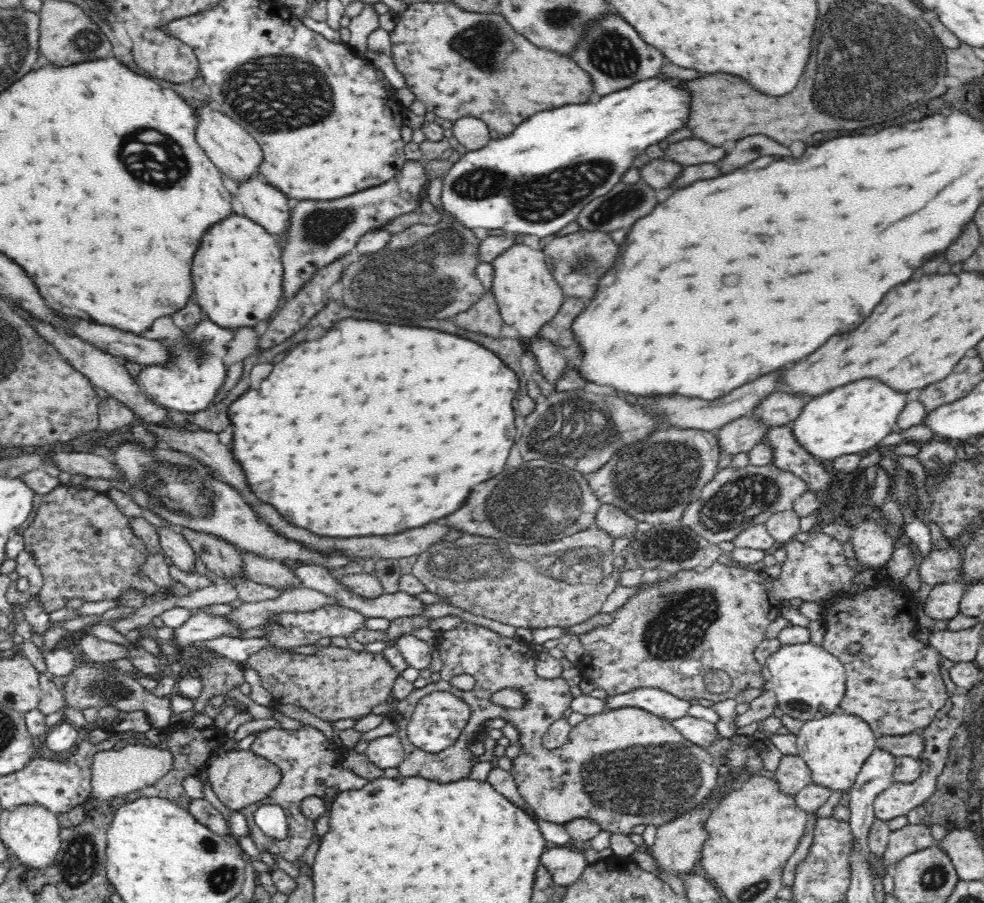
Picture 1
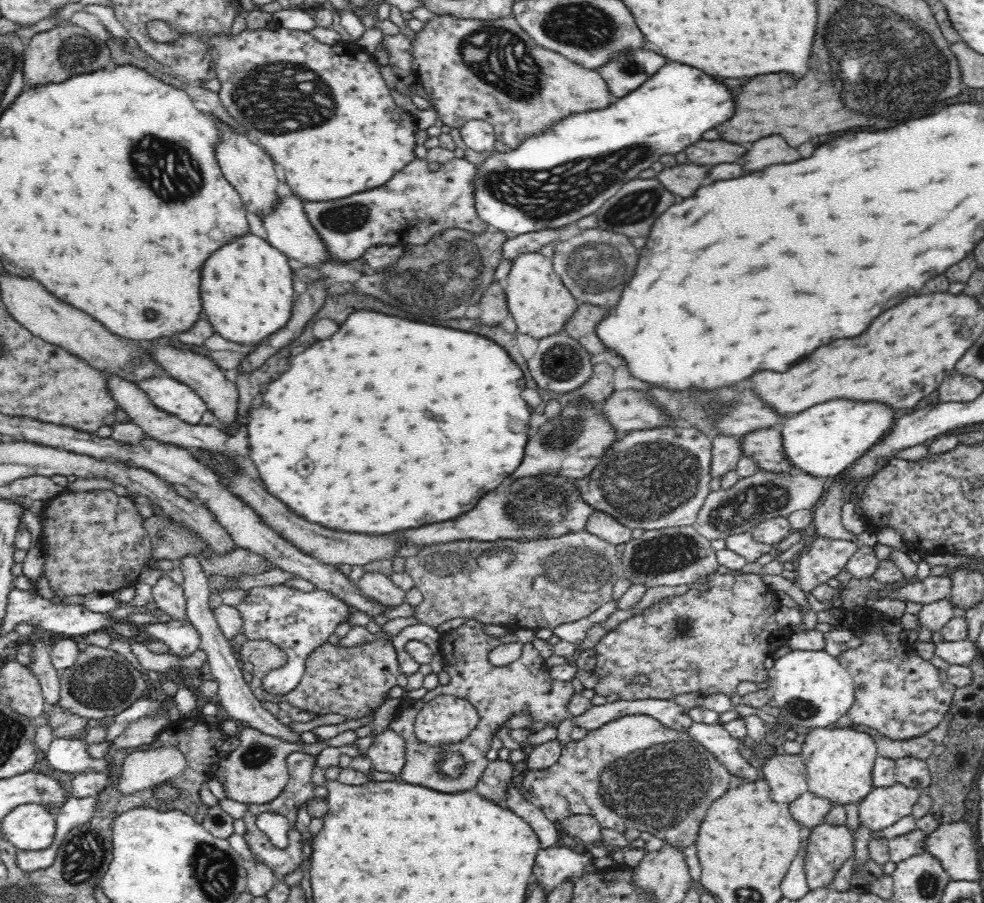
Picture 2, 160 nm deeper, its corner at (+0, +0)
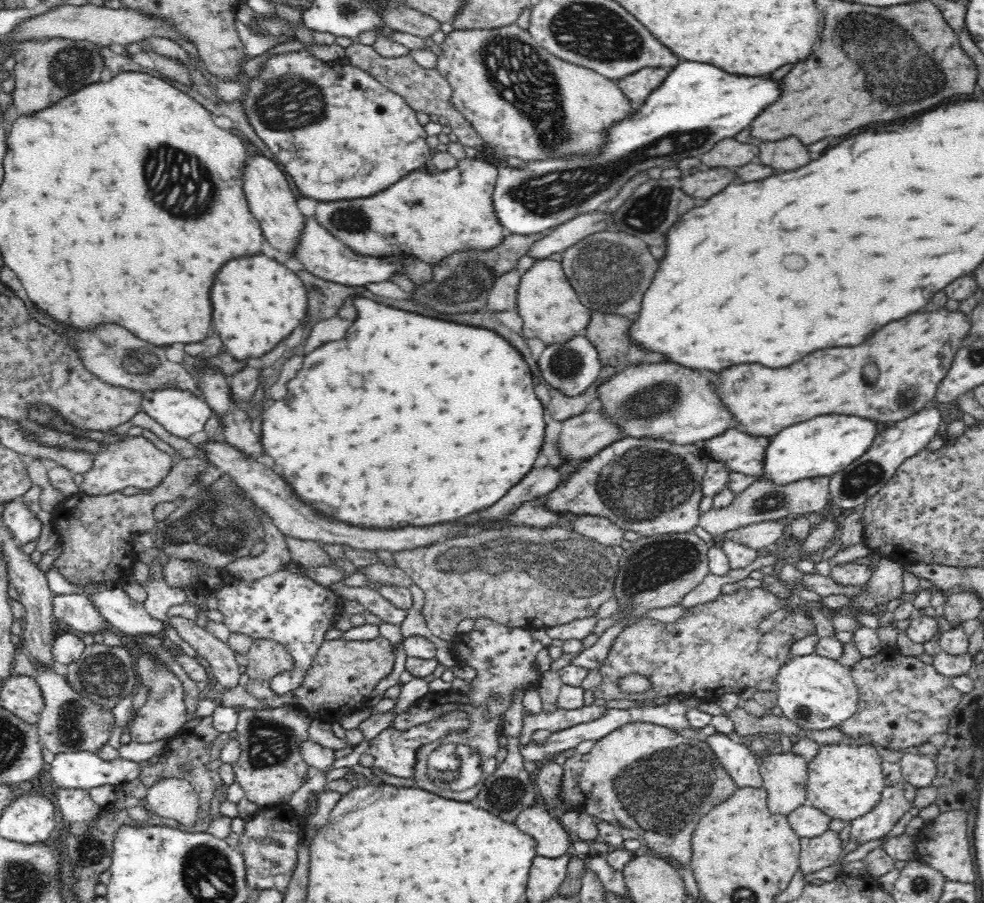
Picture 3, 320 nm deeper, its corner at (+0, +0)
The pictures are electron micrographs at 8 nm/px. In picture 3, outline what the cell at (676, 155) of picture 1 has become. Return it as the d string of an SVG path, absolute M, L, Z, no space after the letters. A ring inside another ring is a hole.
M735 138L719 140L710 152L700 155L704 166L708 168L734 168L752 162L760 152L759 146L742 144Z

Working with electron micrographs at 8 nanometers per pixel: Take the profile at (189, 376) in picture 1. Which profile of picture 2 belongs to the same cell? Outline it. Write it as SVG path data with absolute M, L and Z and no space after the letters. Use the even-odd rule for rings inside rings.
M168 375L137 382L138 387L148 395L153 406L164 410L188 424L200 424L206 404L187 384Z

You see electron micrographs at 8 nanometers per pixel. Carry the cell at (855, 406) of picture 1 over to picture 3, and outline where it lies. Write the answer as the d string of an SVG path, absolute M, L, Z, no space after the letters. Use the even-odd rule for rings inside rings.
M838 414L816 416L790 425L770 438L764 450L764 468L759 478L784 486L802 479L830 477L860 458L874 442L876 432L876 421Z

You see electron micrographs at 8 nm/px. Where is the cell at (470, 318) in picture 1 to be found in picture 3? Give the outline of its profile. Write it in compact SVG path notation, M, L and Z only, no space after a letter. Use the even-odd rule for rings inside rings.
M514 269L502 274L490 288L487 296L488 309L492 315L504 310L515 310L518 306L518 288L524 272Z

